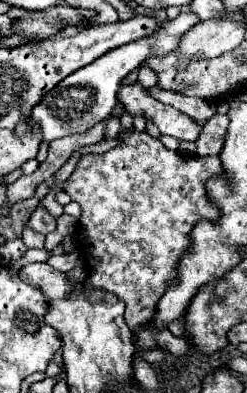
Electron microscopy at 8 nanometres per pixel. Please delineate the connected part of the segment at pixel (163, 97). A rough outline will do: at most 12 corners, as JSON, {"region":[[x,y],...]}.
{"region":[[153,88],[159,102],[177,108],[199,124],[217,114],[217,104]]}

